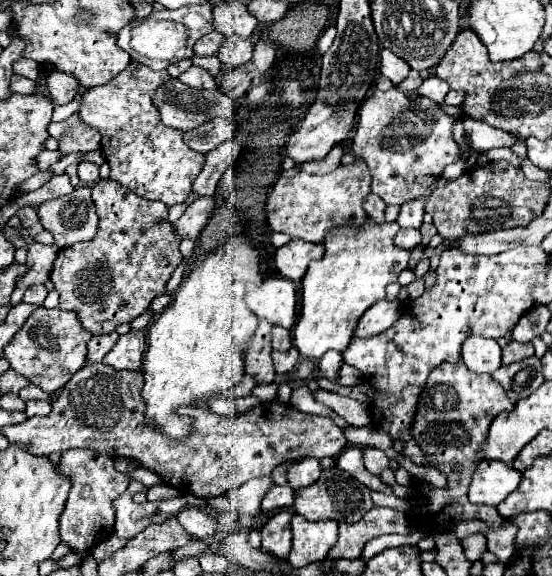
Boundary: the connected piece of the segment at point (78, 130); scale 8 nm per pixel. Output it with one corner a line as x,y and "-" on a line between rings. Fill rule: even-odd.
73,114
65,122
51,122
49,134
59,140
59,150
63,154
71,152
91,152
101,150
101,134
77,120

